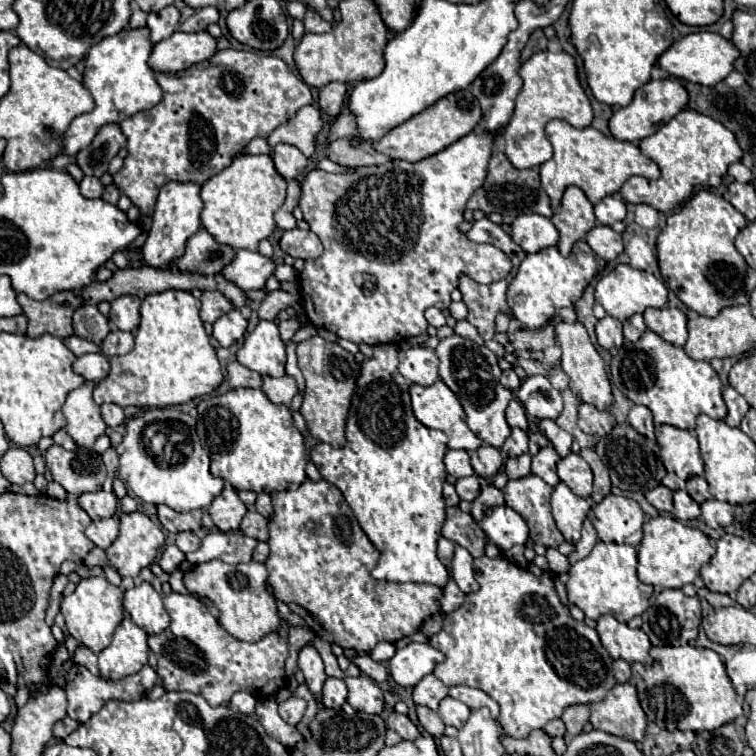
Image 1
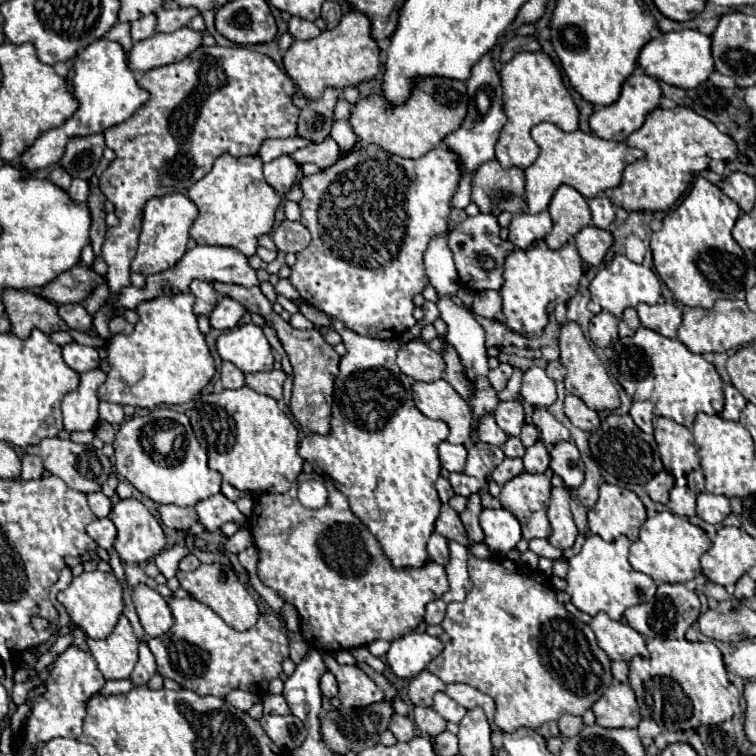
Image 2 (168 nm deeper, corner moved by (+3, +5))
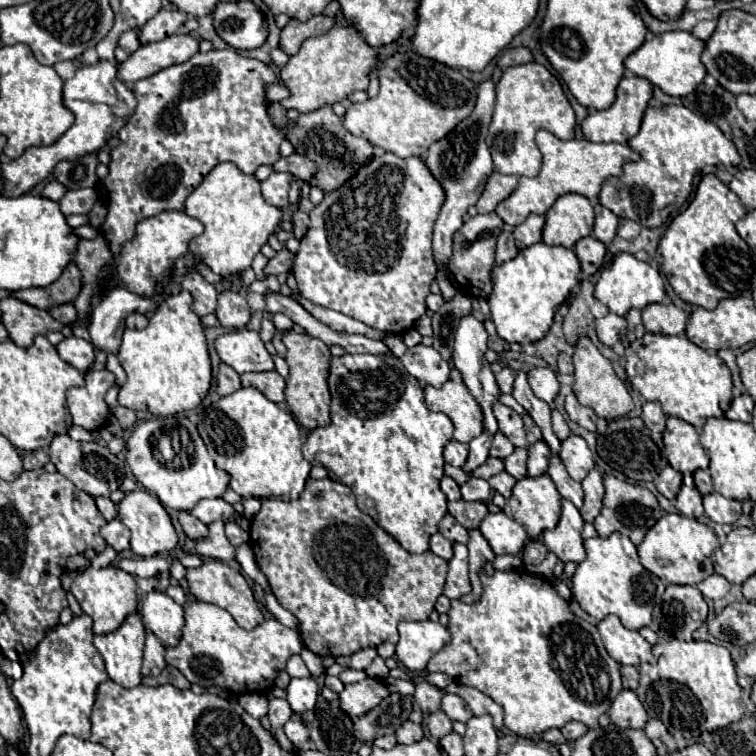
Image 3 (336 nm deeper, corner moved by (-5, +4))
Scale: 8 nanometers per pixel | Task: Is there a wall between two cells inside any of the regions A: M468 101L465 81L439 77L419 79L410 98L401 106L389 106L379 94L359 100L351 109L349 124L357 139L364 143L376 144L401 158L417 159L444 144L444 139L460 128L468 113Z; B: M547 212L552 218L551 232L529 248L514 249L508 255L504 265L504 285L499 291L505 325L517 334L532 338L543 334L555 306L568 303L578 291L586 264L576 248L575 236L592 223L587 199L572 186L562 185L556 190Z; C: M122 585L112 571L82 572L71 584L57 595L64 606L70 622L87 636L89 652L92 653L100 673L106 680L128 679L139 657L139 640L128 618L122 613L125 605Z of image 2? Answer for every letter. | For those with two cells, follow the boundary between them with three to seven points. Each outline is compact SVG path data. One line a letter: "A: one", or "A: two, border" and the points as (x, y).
A: one
B: two, border (543, 238), (551, 249), (557, 249), (570, 238), (574, 239)
C: two, border (122, 613), (117, 619), (113, 630), (106, 637), (88, 639)

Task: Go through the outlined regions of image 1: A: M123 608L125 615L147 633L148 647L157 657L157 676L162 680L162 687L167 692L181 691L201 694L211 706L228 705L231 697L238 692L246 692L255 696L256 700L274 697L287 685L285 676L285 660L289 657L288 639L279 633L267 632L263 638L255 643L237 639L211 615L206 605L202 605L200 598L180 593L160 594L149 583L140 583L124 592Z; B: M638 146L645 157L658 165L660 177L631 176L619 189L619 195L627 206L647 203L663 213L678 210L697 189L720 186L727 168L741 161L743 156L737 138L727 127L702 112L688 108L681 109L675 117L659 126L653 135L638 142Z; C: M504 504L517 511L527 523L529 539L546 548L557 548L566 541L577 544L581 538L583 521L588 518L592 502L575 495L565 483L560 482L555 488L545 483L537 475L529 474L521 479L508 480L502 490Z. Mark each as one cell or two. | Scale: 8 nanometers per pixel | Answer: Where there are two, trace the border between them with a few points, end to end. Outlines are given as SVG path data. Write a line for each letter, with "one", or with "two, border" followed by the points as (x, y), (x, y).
A: two, border (163, 594), (161, 596), (162, 603), (168, 614), (169, 623), (161, 632), (148, 636)
B: one
C: two, border (554, 488), (550, 494), (549, 504), (555, 526), (564, 540)

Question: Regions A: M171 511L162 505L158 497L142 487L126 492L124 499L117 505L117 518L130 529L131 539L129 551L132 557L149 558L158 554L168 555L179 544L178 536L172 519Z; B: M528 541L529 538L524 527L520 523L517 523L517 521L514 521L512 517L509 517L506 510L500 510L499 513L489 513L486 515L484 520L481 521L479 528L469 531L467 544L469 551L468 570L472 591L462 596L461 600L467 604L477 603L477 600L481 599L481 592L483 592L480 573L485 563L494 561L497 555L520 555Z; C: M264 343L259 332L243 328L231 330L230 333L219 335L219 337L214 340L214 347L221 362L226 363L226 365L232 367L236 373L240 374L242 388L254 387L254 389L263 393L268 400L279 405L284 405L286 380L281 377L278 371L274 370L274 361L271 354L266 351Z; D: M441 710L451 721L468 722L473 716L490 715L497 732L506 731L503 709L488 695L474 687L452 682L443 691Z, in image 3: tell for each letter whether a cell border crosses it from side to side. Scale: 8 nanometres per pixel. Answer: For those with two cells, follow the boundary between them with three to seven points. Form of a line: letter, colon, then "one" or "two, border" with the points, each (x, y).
A: one
B: two, border (479, 528), (479, 532), (495, 555)
C: two, border (273, 370), (246, 371), (240, 375)
D: two, border (444, 691), (457, 694), (465, 702), (473, 715)

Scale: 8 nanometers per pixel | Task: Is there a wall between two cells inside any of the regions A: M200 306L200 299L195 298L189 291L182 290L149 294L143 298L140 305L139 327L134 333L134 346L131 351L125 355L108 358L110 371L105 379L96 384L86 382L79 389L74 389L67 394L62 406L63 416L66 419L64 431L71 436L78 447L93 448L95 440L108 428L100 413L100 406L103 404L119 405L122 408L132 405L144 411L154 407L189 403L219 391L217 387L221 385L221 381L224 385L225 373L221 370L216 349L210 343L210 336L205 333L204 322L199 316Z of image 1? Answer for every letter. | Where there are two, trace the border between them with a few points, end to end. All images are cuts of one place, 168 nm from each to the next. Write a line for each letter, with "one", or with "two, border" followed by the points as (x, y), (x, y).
A: two, border (95, 384), (91, 391), (91, 397), (100, 405)

